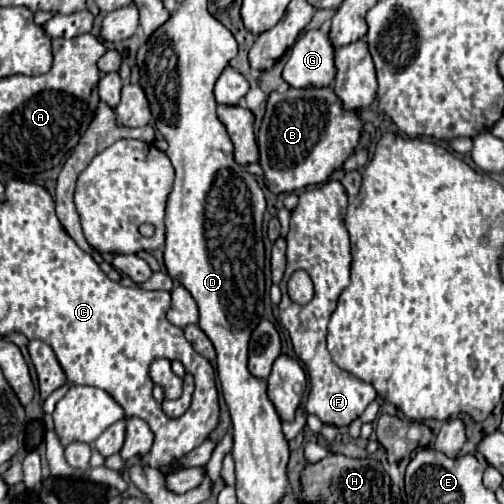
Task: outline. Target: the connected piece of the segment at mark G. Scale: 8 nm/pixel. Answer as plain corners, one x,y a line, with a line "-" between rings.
310,29
298,37
282,77
296,89
334,83
334,45
324,29

